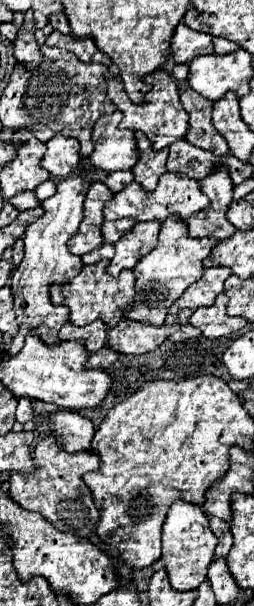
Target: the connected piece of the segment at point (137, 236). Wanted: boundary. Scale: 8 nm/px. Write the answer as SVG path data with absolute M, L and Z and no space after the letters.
M158 221L136 223L136 227L130 233L126 233L120 241L114 243L116 255L110 261L110 273L116 275L122 269L134 269L140 257L144 257L156 247L158 231L160 231Z

